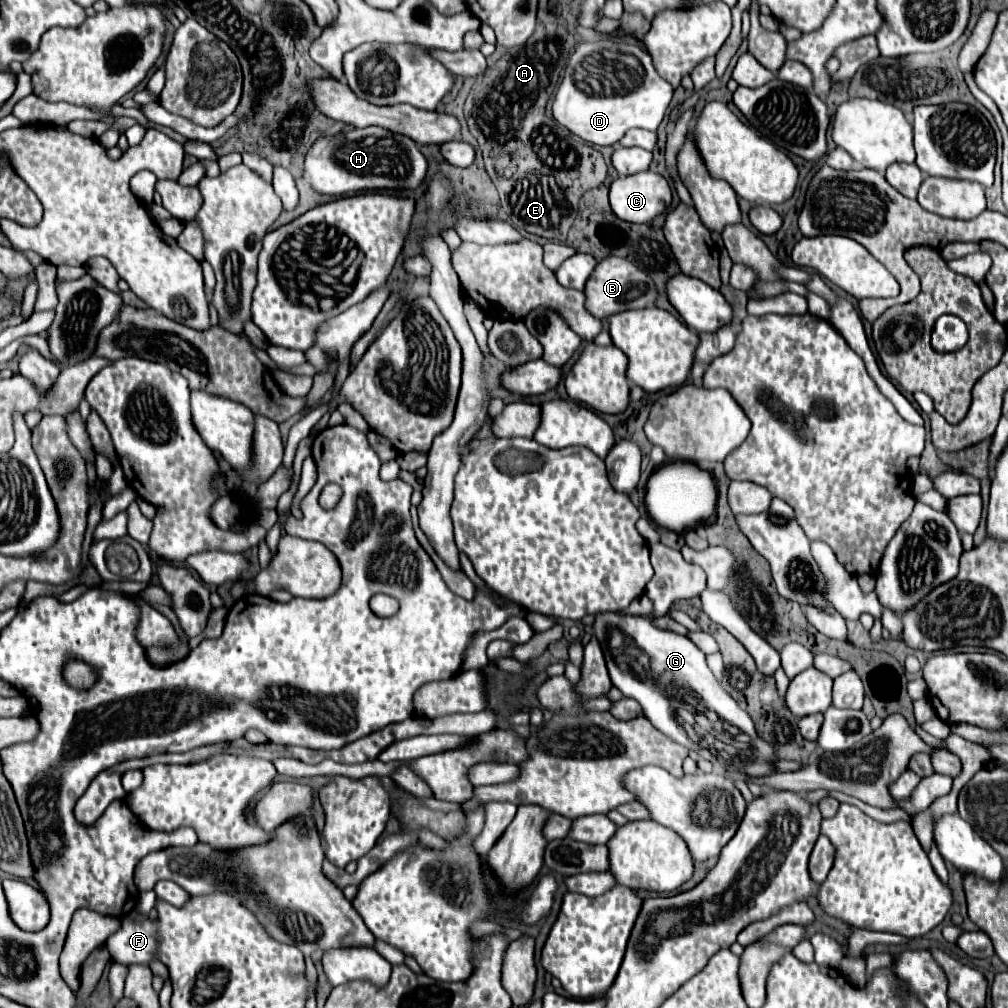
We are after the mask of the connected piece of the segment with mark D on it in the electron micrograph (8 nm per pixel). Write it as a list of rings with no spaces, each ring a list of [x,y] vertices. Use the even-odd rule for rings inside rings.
[[[578,42],[570,60],[564,68],[564,78],[556,90],[552,102],[552,116],[572,134],[580,136],[586,142],[596,146],[612,146],[616,144],[628,128],[644,128],[656,130],[666,114],[666,108],[672,100],[672,86],[658,76],[652,66],[652,58],[648,52],[640,50],[636,44],[614,44],[614,42]],[[586,58],[606,58],[606,84],[616,84],[616,94],[612,96],[596,96],[586,94],[578,88],[574,74],[584,68]]]

